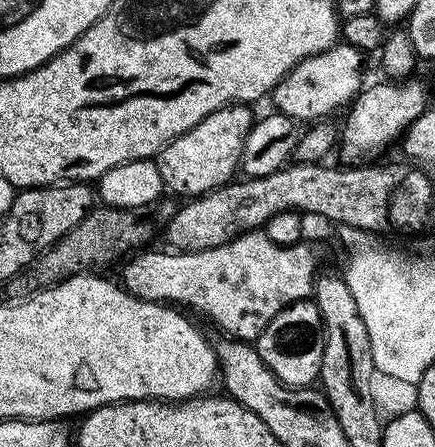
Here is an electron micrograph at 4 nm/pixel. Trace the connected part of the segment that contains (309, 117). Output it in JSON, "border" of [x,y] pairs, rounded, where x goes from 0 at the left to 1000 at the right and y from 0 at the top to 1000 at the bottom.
{"border":[[[770,96],[761,110],[699,132],[671,159],[662,159],[662,168],[653,168],[653,177],[632,195],[628,242],[687,275],[729,275],[768,257],[759,253],[775,244],[793,246],[837,197],[832,136],[837,121],[793,96]]]}

